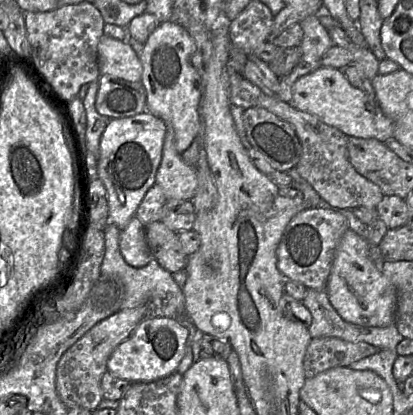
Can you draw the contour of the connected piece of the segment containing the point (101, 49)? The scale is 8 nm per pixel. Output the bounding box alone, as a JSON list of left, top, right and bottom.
[98,35,142,82]

